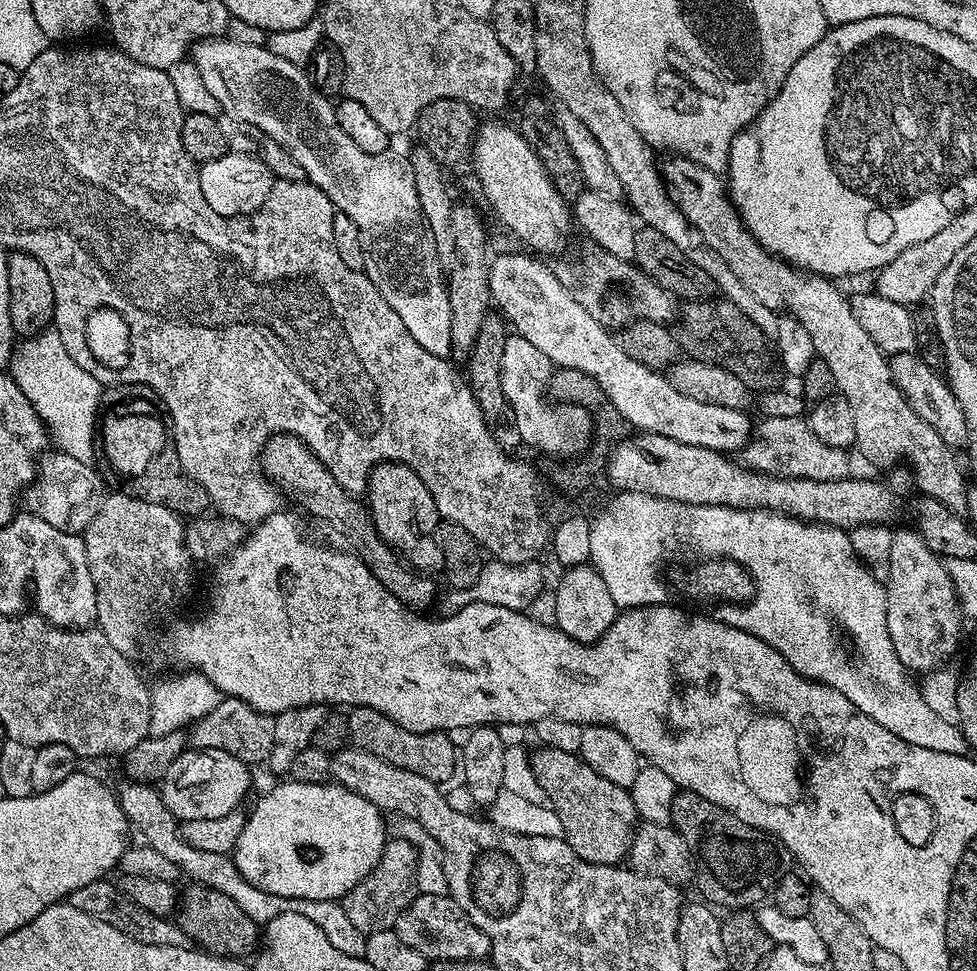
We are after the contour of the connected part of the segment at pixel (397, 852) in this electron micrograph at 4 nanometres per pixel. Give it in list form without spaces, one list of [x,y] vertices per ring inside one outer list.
[[[389,839],[380,854],[380,860],[358,886],[354,886],[342,898],[350,922],[365,934],[377,930],[392,930],[402,910],[417,895],[416,847],[405,840]]]

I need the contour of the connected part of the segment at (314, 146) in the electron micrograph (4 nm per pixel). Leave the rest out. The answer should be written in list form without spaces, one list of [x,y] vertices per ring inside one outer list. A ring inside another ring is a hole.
[[[235,38],[201,40],[192,49],[190,59],[196,65],[198,74],[202,74],[206,90],[210,90],[210,94],[214,94],[219,102],[224,116],[250,122],[250,126],[258,126],[258,130],[270,134],[270,138],[281,144],[290,158],[302,166],[308,183],[318,186],[318,190],[330,198],[337,212],[350,216],[350,221],[354,222],[361,234],[364,275],[374,282],[374,286],[378,286],[382,298],[394,306],[394,314],[402,318],[406,330],[410,330],[422,350],[430,350],[430,354],[443,358],[451,357],[454,349],[450,338],[450,298],[446,272],[436,249],[434,234],[428,229],[422,212],[418,186],[414,186],[414,174],[407,159],[400,157],[399,160],[388,152],[366,154],[366,150],[357,146],[342,131],[342,126],[338,126],[333,101],[313,86],[307,71],[286,70],[289,67],[286,58],[278,58],[278,54],[274,54],[264,44],[247,44]]]

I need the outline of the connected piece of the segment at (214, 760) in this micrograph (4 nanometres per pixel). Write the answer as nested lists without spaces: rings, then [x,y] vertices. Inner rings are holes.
[[[224,747],[209,748],[207,750],[185,750],[166,770],[164,779],[159,781],[158,791],[162,802],[174,814],[177,821],[186,820],[209,820],[210,818],[222,818],[226,814],[237,811],[241,807],[244,795],[248,792],[248,772],[249,765],[238,759],[234,754],[230,754]]]

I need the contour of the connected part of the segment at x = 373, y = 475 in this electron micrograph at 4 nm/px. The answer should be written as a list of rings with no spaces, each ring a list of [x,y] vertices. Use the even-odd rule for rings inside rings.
[[[395,462],[377,464],[368,475],[366,504],[372,522],[376,525],[376,535],[389,548],[395,548],[415,571],[436,574],[443,569],[442,550],[435,537],[436,530],[442,523],[438,506],[434,506],[434,498],[430,490],[426,490],[426,482],[418,478],[416,471],[410,466]]]

